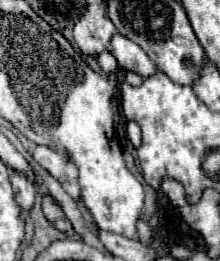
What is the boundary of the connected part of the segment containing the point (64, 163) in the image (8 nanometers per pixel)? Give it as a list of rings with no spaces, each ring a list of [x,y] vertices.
[[[39,145],[33,151],[33,159],[63,185],[63,189],[73,197],[73,201],[81,199],[81,191],[79,191],[79,183],[77,183],[77,167],[67,157],[63,157],[61,153],[57,153],[49,147]]]

